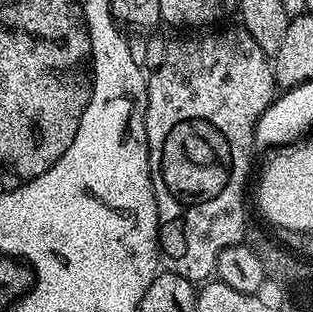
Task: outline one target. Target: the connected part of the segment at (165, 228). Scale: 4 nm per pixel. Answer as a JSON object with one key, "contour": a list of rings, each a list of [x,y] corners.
{"contour":[[[243,28],[236,30],[216,30],[213,34],[200,32],[197,38],[180,38],[169,41],[166,48],[166,60],[157,70],[147,75],[148,80],[148,103],[144,113],[146,124],[146,140],[148,141],[148,167],[152,173],[152,187],[156,197],[158,208],[158,224],[160,225],[160,236],[158,239],[158,254],[162,259],[162,266],[167,273],[182,276],[186,281],[193,284],[204,284],[216,273],[218,256],[231,246],[239,246],[246,238],[246,225],[244,226],[244,185],[248,182],[248,169],[252,166],[252,152],[255,147],[255,126],[259,117],[266,112],[267,108],[278,95],[276,85],[276,72],[269,55],[258,48],[254,36]]]}

